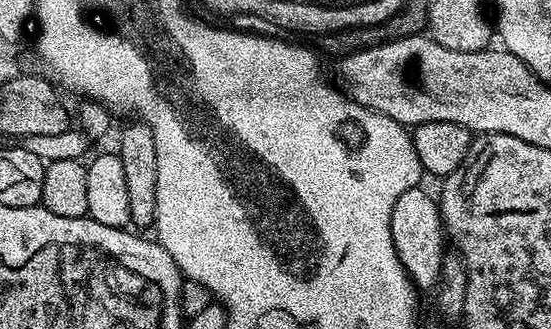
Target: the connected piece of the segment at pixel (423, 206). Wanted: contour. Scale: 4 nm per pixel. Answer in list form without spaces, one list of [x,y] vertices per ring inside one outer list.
[[[418,186],[407,190],[395,202],[395,210],[391,210],[391,242],[395,246],[395,254],[399,254],[399,262],[407,270],[418,289],[432,289],[441,276],[441,258],[447,248],[447,236],[441,222],[441,209],[438,201],[433,200]]]

